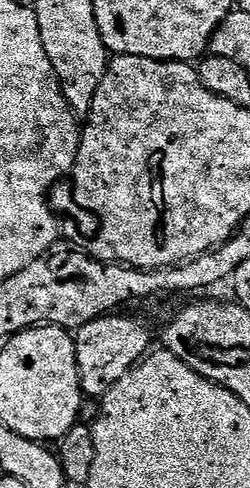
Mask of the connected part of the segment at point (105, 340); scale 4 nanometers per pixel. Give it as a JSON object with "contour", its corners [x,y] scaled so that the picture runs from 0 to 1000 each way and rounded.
{"contour":[[[496,641],[404,645],[400,652],[300,672],[320,793],[340,811],[412,814],[436,793],[452,793],[488,773],[504,773],[512,758],[596,725],[612,709],[608,678],[568,656],[480,643]]]}

